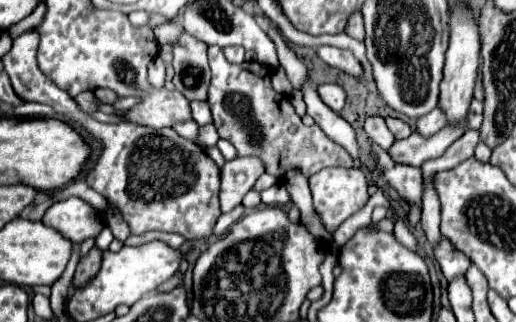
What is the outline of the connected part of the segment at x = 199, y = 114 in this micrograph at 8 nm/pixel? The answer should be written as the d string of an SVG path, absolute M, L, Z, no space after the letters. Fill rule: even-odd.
M192 101L192 115L194 115L194 121L204 127L208 123L212 123L212 113L208 109L208 103L206 101Z

